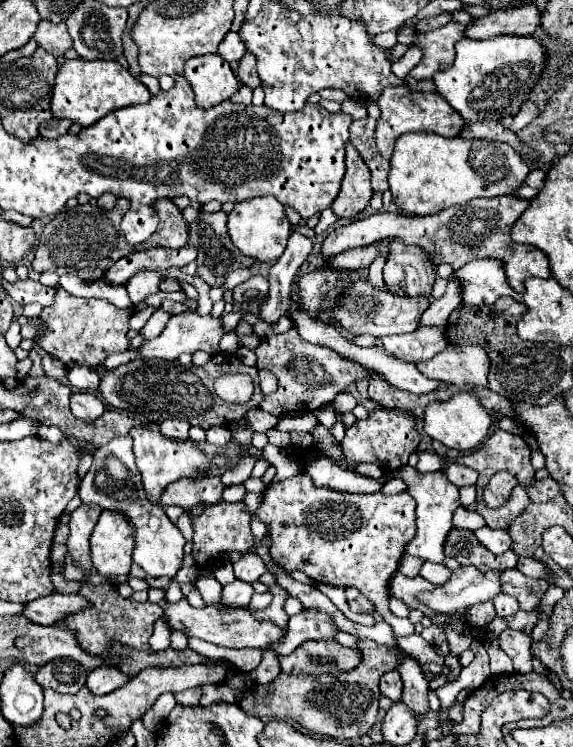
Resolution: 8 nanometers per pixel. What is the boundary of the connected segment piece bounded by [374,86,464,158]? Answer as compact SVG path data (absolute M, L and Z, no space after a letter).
M390 86L380 92L378 106L380 106L380 118L376 122L374 138L376 138L378 152L384 158L392 156L396 138L406 132L432 132L432 134L454 138L454 136L458 136L458 132L464 126L464 120L460 118L460 114L456 110L452 110L452 106L444 98L440 98L438 92L422 94L422 92L410 90L408 86Z

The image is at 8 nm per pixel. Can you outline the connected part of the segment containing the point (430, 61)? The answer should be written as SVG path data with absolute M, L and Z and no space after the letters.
M448 22L442 28L430 32L414 32L414 46L418 46L424 56L418 66L410 70L410 76L416 80L432 78L438 70L452 66L454 44L464 38L464 26L458 22Z

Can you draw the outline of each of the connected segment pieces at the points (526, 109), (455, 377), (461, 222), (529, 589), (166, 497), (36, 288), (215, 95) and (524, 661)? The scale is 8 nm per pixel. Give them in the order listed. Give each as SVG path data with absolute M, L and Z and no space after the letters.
M524 102L524 106L520 108L520 112L514 116L512 132L518 132L518 130L522 130L524 126L528 126L538 114L540 114L540 112L538 112L538 108L536 108L532 102Z
M446 346L440 354L430 360L418 362L418 370L426 378L442 380L446 384L472 384L488 386L486 374L490 358L482 346Z
M510 194L510 196L496 196L496 198L476 198L460 206L450 206L440 214L432 214L432 216L404 216L404 214L376 212L362 220L354 220L350 224L334 228L322 242L320 256L324 258L324 262L328 262L332 256L342 254L346 250L358 246L370 246L380 240L400 238L404 244L424 248L424 252L434 264L448 262L452 264L452 268L460 268L470 260L482 260L482 258L500 260L506 268L506 278L510 288L524 294L526 278L532 276L550 278L548 258L544 256L542 250L534 246L510 242L510 228L526 208L528 208L528 200L518 200L516 196Z
M516 568L504 570L500 578L504 582L504 594L510 594L510 596L518 598L522 610L532 610L534 606L538 606L540 600L544 598L544 594L546 594L548 586L550 586L548 582L518 576Z
M204 476L204 478L180 478L172 482L164 492L160 502L164 506L176 504L180 508L194 508L200 502L216 504L220 500L220 494L224 490L224 484L216 476Z
M18 280L14 284L4 282L4 288L12 300L26 306L30 302L40 302L42 306L50 306L54 302L54 288L48 288L36 280Z
M220 54L190 58L184 66L184 76L194 88L196 104L202 108L210 108L222 100L228 100L240 88L240 82Z
M506 628L500 634L500 646L512 658L515 673L532 672L532 657L530 653L531 637L520 630Z

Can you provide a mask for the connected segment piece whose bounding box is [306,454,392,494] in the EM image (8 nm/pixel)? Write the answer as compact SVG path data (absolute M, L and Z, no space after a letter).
M316 454L306 462L306 472L310 474L316 488L330 488L336 492L350 492L350 494L374 494L382 488L386 480L392 478L392 474L384 474L380 480L366 478L358 472L344 470L336 466L328 456Z

